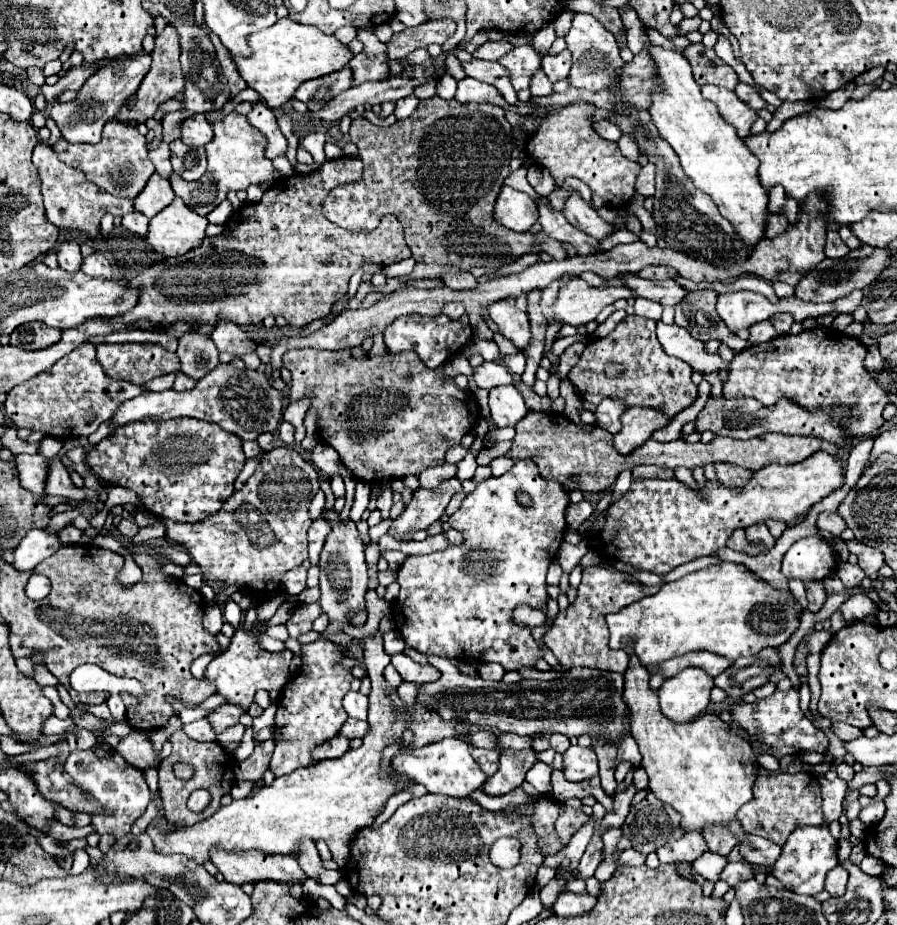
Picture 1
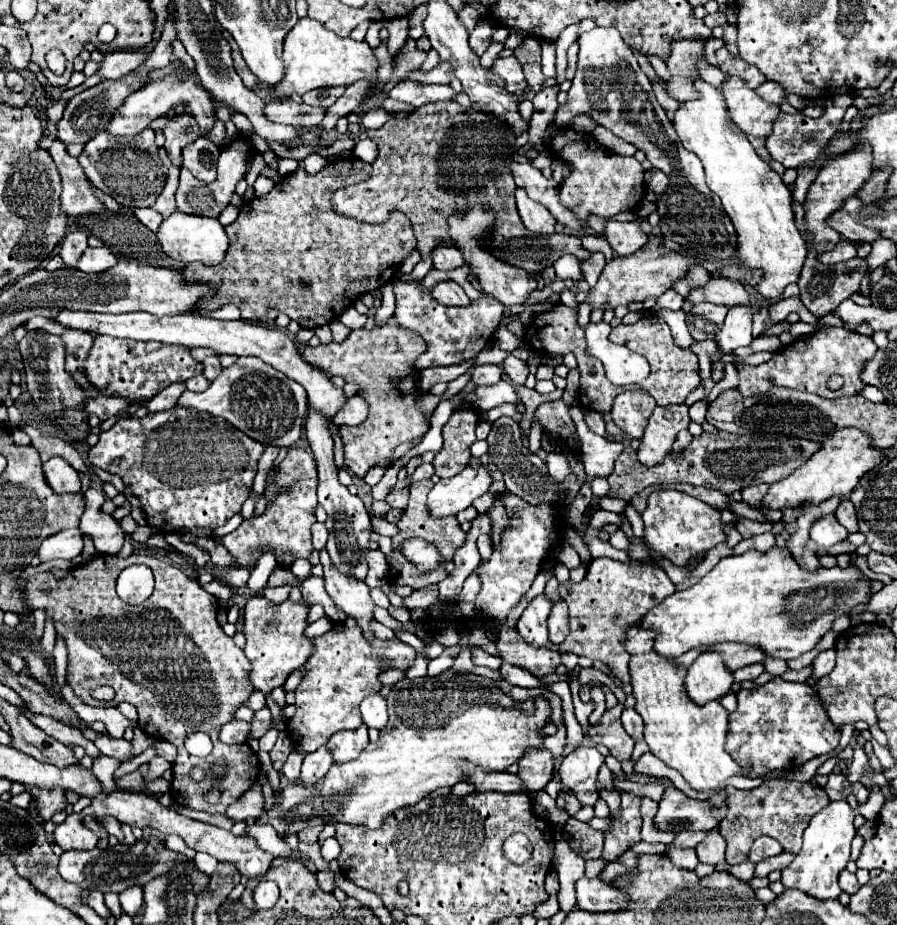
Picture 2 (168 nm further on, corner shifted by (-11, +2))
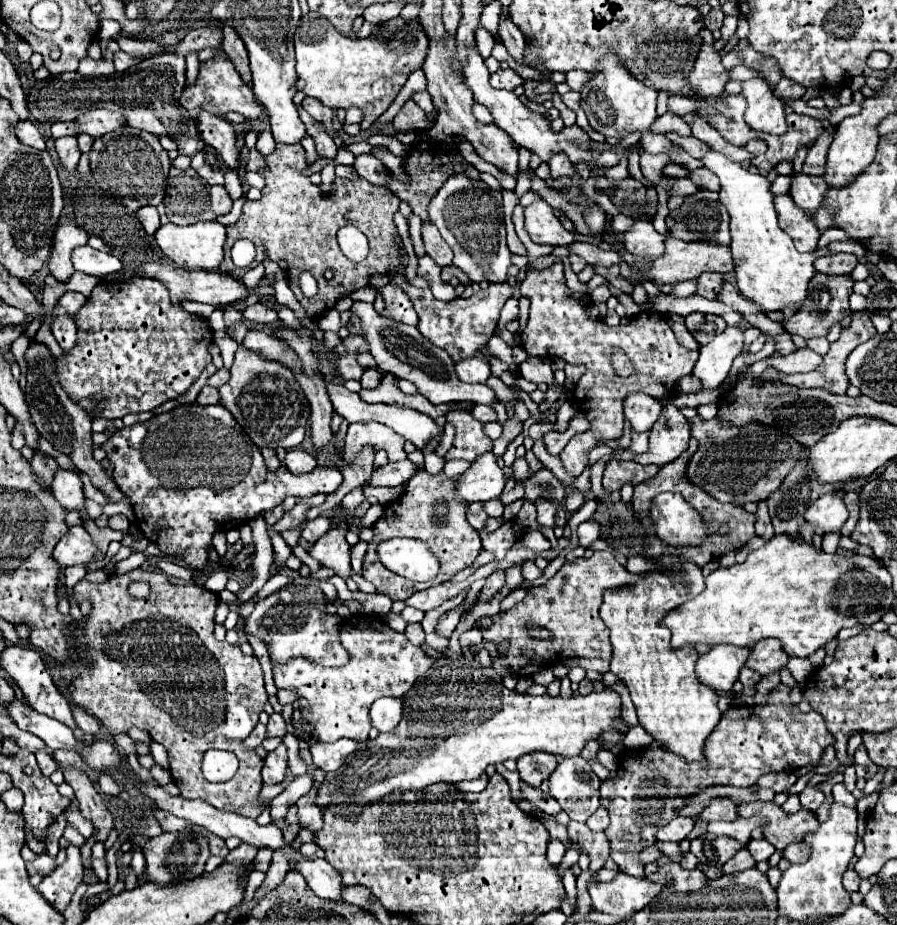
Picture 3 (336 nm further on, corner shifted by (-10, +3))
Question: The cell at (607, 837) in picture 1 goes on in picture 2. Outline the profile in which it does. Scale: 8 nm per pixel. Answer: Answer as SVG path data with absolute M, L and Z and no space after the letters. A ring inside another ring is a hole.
M614 786L602 788L602 790L600 790L600 798L608 804L608 808L610 808L610 816L612 816L612 818L620 816L620 794L614 790Z

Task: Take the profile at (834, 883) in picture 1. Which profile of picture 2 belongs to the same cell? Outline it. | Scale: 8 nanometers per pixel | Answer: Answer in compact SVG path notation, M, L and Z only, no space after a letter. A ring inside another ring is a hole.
M842 870L842 872L840 872L840 888L842 888L844 892L848 892L848 894L854 894L854 892L858 892L860 884L858 884L858 880L856 880L856 876L854 876L852 872Z

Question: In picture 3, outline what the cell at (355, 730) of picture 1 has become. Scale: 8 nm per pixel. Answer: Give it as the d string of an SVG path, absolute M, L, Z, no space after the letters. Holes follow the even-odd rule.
M339 739L335 743L311 743L309 751L313 757L313 765L323 771L337 771L349 753L357 749L357 741Z

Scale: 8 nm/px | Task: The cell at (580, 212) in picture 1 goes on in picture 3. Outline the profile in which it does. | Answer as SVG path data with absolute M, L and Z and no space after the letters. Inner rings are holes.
M637 221L633 229L623 235L623 245L633 255L643 257L665 255L665 235L657 233L649 221Z

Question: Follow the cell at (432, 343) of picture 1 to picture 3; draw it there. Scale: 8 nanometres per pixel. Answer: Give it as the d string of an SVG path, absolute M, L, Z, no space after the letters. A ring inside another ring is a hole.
M395 275L395 283L403 291L407 291L407 295L415 305L415 311L419 315L417 329L423 333L425 339L431 339L431 343L435 343L437 347L443 347L453 361L473 357L481 349L481 345L485 345L491 339L499 321L499 313L505 301L513 295L513 287L509 283L491 283L487 289L481 289L479 293L473 293L467 299L459 297L449 303L443 303L431 295L429 287L417 289L413 285L407 285L401 275Z

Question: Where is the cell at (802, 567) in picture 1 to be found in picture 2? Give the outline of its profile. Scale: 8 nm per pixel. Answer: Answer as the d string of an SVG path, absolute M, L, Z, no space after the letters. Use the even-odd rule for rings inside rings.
M824 516L810 530L810 540L814 540L818 544L816 556L828 554L828 550L832 548L832 544L836 544L836 542L840 542L844 538L848 538L848 532L846 532L846 528L842 528L836 522L834 516Z

